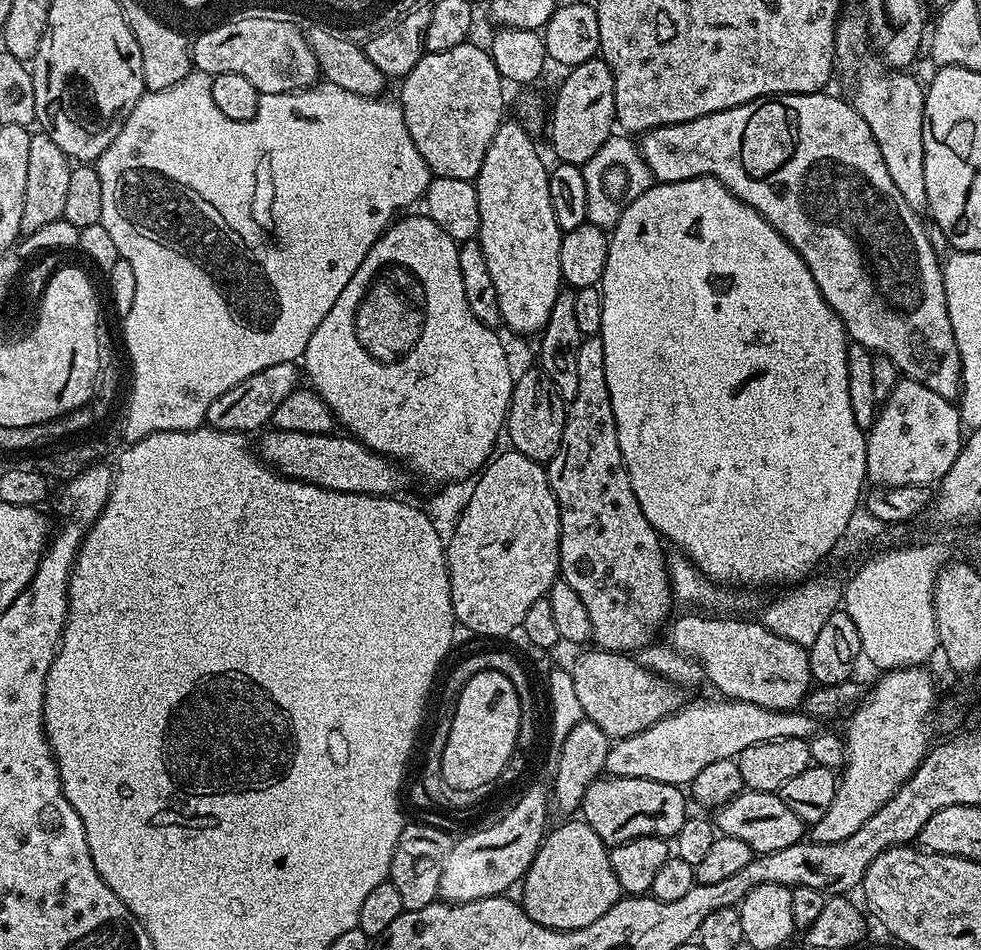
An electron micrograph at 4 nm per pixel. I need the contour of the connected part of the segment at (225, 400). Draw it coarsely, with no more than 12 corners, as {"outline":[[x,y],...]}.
{"outline":[[295,363],[266,366],[210,402],[207,427],[259,433],[301,383]]}

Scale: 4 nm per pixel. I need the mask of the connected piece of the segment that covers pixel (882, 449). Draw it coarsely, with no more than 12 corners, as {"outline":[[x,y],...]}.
{"outline":[[901,378],[867,433],[867,479],[935,485],[960,410]]}

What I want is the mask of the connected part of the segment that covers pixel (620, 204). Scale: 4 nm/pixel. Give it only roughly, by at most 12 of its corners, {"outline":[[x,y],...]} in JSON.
{"outline":[[612,135],[582,167],[587,223],[615,228],[654,183],[637,141]]}

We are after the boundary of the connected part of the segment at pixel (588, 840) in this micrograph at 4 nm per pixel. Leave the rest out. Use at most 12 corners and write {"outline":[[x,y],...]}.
{"outline":[[583,819],[545,835],[522,881],[534,922],[569,932],[621,899]]}

